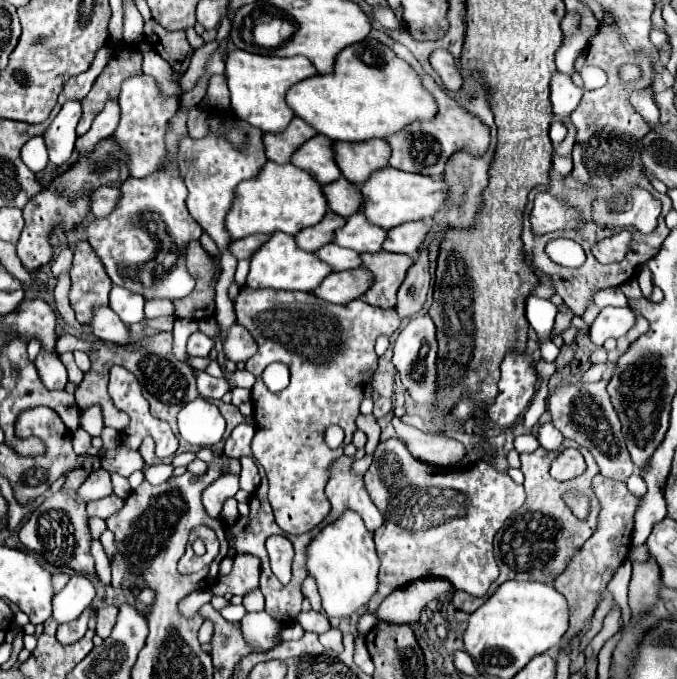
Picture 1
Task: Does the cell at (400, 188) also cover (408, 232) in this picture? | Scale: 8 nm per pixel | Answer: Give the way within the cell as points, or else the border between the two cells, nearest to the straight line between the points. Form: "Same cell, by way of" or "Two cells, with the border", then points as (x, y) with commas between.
Two cells, with the border (387, 232), (390, 229), (392, 229), (392, 227), (397, 227), (402, 223), (416, 222), (421, 220), (430, 222)

